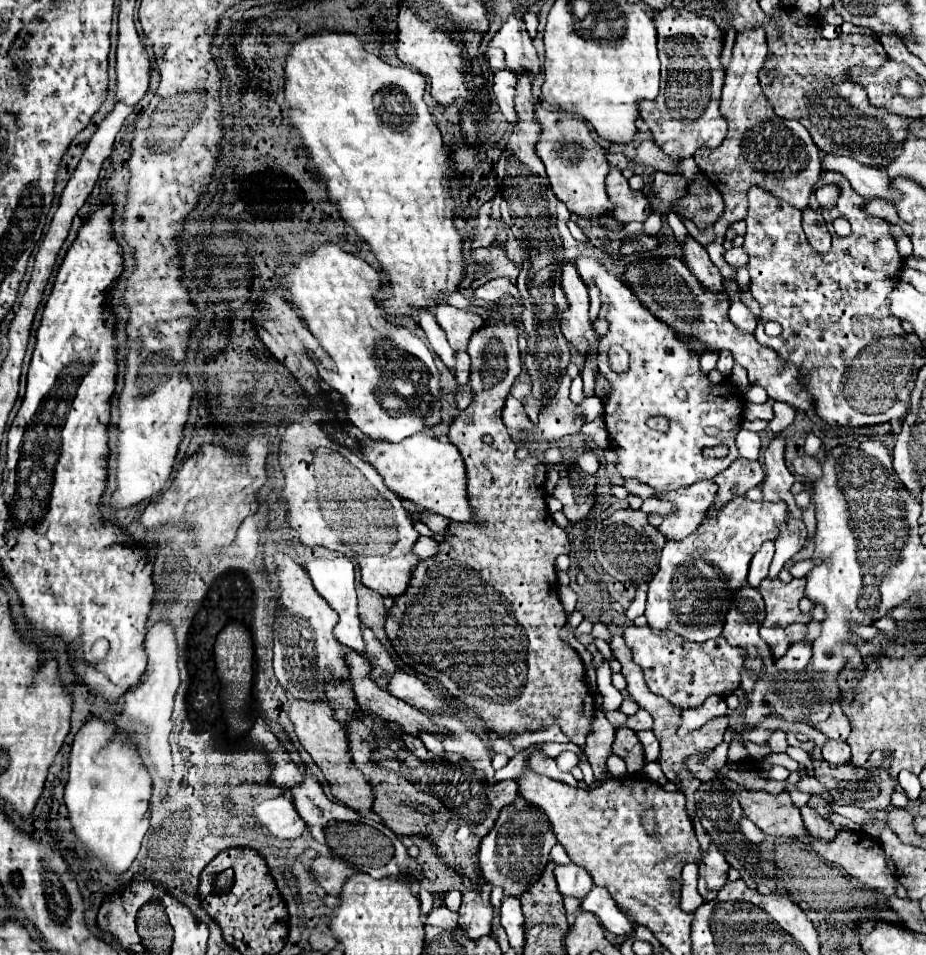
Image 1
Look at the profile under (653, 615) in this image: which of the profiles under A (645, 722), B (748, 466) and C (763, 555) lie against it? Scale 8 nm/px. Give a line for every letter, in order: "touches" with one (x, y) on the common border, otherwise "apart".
A: apart
B: touches (726, 503)
C: touches (753, 556)

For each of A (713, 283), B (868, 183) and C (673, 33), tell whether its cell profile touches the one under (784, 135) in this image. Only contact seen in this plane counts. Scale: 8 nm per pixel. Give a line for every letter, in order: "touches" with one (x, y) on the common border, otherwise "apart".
A: touches (714, 263)
B: touches (821, 161)
C: touches (722, 116)

